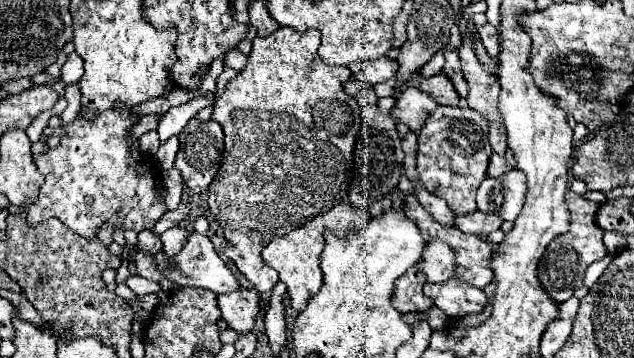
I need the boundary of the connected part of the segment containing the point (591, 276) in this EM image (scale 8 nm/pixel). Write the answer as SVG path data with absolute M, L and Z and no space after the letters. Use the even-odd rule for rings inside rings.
M605 255L601 261L589 265L589 269L585 271L585 281L583 281L583 285L585 285L585 287L591 287L591 285L601 277L601 273L605 271L605 267L607 267L613 259L615 259L615 255Z

